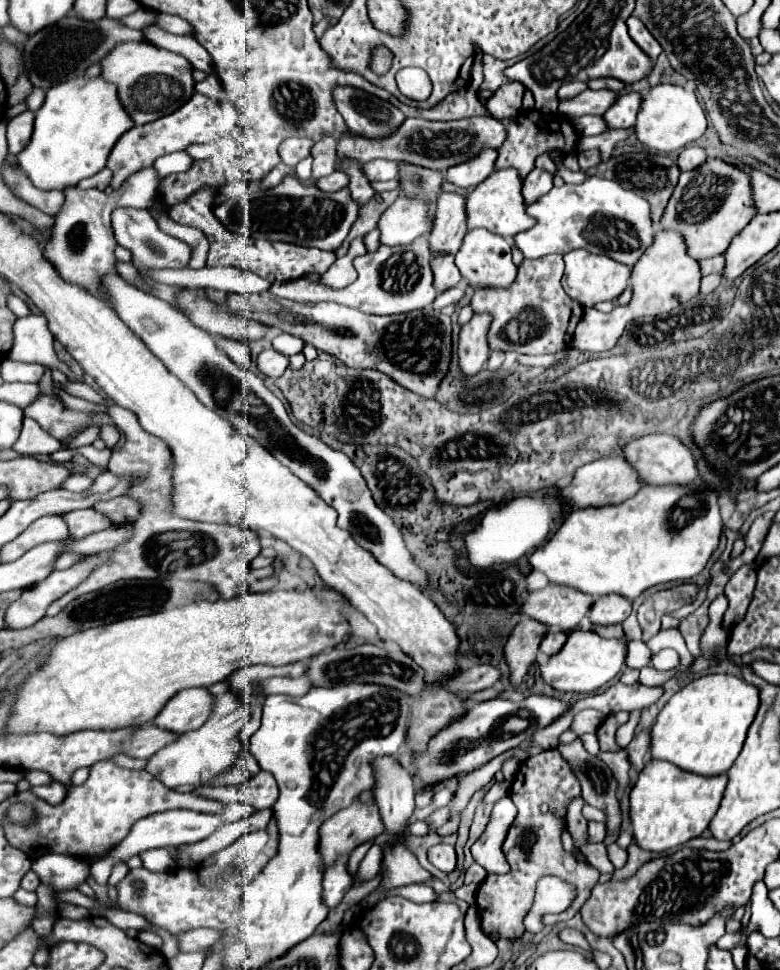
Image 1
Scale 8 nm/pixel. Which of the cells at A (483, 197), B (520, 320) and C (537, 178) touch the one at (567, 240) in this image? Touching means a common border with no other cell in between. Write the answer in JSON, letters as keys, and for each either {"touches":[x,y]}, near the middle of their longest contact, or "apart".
{"A":{"touches":[528,226]},"B":{"touches":[544,255]},"C":{"touches":[540,196]}}

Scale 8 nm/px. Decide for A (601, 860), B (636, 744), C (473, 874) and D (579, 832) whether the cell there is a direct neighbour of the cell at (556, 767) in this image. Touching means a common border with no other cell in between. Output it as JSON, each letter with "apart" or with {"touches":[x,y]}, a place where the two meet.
{"A":{"touches":[596,870]},"B":"apart","C":{"touches":[484,879]},"D":{"touches":[566,808]}}

